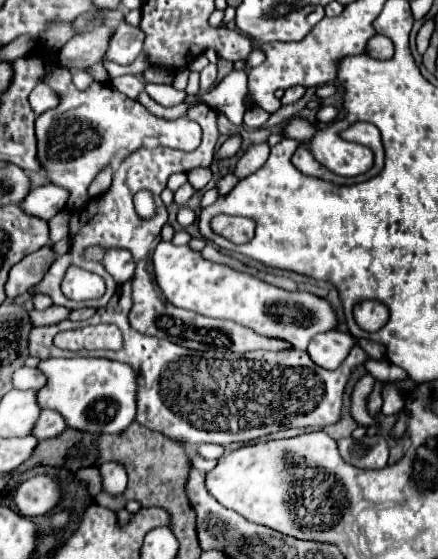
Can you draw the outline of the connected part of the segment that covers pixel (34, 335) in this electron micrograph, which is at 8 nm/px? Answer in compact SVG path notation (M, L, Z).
M125 282L117 288L113 298L109 300L107 306L99 308L97 314L85 322L71 322L63 320L59 324L51 326L41 326L33 328L29 334L29 354L37 356L41 360L53 358L53 356L69 356L69 352L63 352L53 346L53 338L57 332L63 332L65 328L79 328L85 324L97 324L97 322L107 322L115 324L123 332L123 348L117 352L111 350L95 350L87 352L97 358L111 358L119 362L127 362L133 366L133 370L139 376L139 404L137 404L137 422L143 424L149 430L159 430L167 438L175 438L187 444L201 444L201 442L211 442L211 444L247 444L259 438L265 438L269 434L275 434L285 428L325 428L329 424L335 424L341 420L343 414L343 394L345 386L357 366L363 366L371 356L361 348L355 346L347 360L337 368L337 370L325 370L317 366L307 352L303 350L285 350L285 352L267 352L267 350L257 350L257 352L247 352L247 354L237 354L237 352L195 352L187 350L183 346L177 346L169 340L159 340L153 336L143 336L137 330L129 328L129 308L133 302L133 288L131 282Z

